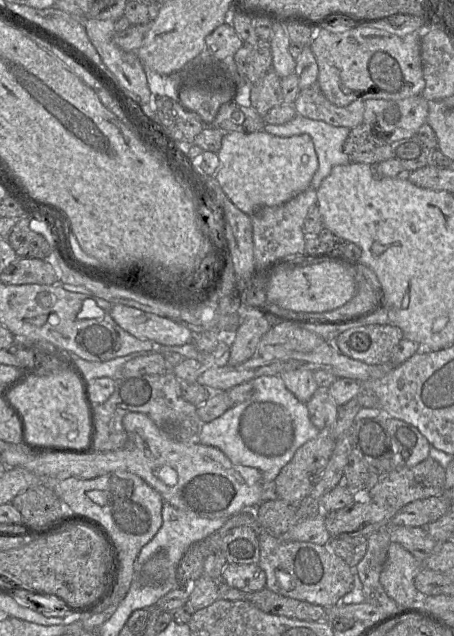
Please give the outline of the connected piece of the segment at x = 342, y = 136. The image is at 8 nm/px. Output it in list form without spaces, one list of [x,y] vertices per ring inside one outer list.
[[[296,114],[294,119],[283,125],[265,124],[264,131],[278,137],[300,134],[311,137],[318,159],[318,168],[310,183],[315,193],[334,166],[346,165],[350,162],[349,157],[343,152],[343,144],[350,132],[349,128],[332,126]]]

